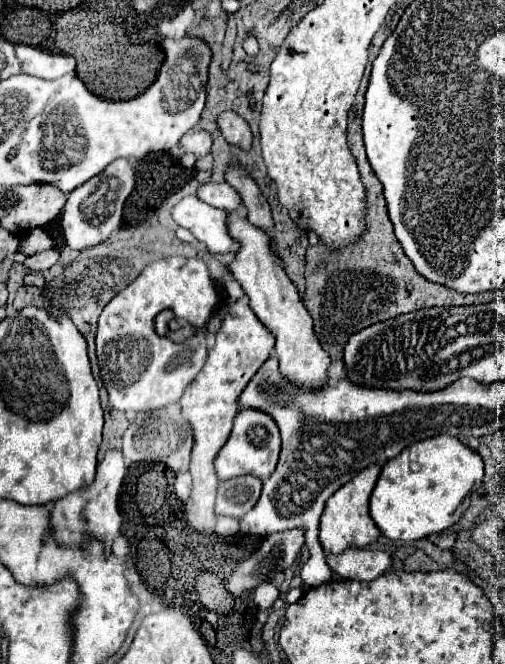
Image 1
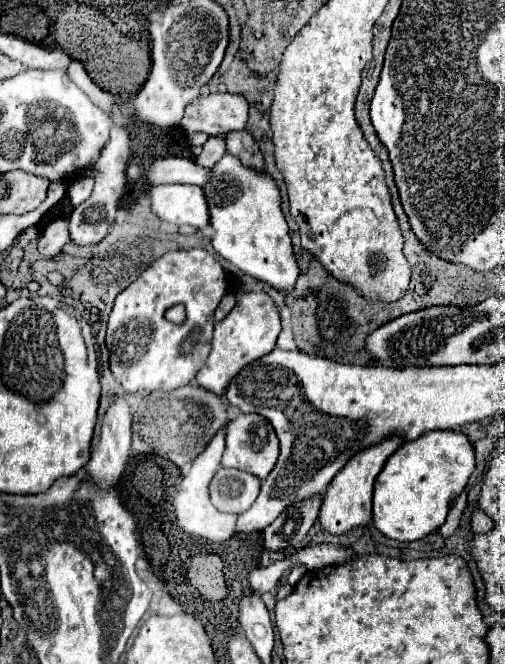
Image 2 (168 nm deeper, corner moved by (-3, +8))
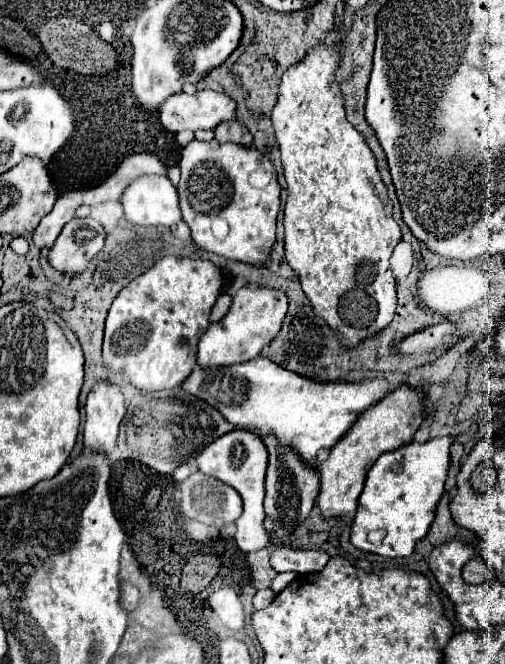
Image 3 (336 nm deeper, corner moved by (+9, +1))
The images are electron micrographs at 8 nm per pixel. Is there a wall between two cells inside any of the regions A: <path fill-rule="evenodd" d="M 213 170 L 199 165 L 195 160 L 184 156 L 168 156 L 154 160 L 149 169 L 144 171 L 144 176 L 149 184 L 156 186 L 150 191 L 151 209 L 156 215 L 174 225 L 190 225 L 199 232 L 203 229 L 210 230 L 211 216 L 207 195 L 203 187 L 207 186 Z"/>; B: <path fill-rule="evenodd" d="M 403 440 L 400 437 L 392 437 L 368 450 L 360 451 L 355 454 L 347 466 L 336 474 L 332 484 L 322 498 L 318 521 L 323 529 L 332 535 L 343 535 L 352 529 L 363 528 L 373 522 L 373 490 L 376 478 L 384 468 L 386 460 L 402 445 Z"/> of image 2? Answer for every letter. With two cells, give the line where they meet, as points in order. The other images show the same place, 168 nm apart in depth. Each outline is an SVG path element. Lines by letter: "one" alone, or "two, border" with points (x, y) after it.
A: two, border (155, 185), (160, 183), (182, 183), (197, 185), (202, 188)
B: one

